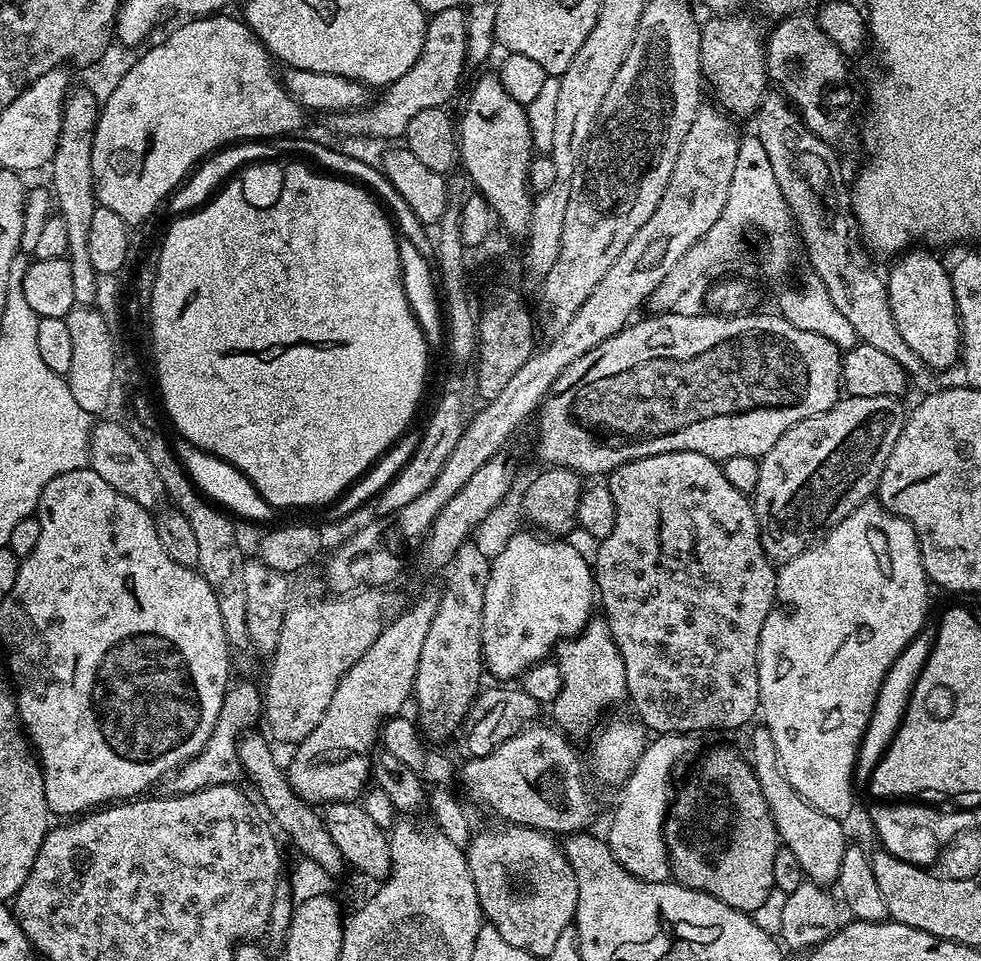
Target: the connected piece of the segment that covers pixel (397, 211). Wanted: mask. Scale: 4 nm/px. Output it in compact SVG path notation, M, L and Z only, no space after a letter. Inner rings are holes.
M265 138L255 142L237 142L231 146L225 146L207 157L208 161L212 164L212 176L216 176L216 180L220 180L220 176L224 176L224 172L232 172L232 168L236 168L236 164L244 164L244 160L252 160L252 156L265 156L266 158L274 158L275 160L279 160L281 157L288 158L291 156L307 158L309 161L317 160L317 162L312 162L319 165L321 169L335 174L337 177L347 178L359 184L364 191L369 192L390 213L399 235L414 242L415 249L422 254L424 259L428 261L433 259L434 240L430 235L429 229L416 217L414 210L410 210L410 206L406 206L406 201L402 199L402 194L398 194L398 190L394 190L394 186L390 186L390 182L384 177L383 171L377 165L375 168L374 165L367 164L366 161L359 160L356 156L347 156L346 153L339 152L336 148L327 148L324 144L315 144L312 140L296 139L300 138Z

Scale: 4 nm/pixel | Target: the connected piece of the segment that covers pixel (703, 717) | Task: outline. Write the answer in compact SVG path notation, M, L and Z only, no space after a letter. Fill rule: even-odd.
M667 452L666 454L654 454L650 458L638 458L631 460L629 464L623 464L614 469L613 472L607 473L606 483L610 494L614 498L614 510L616 517L614 518L614 530L608 537L599 541L596 552L596 560L594 559L594 575L596 577L596 590L598 593L599 607L604 607L602 612L603 619L607 620L610 626L610 634L614 638L614 642L618 646L618 650L622 654L622 662L626 666L626 686L628 687L627 699L632 700L632 704L636 707L635 715L638 717L639 723L643 724L645 729L652 734L693 734L692 732L716 732L719 728L740 728L743 724L751 725L752 719L757 719L760 712L760 679L758 678L758 666L760 665L760 635L762 634L762 626L766 622L766 618L770 614L773 604L776 602L776 573L773 561L768 559L768 555L762 550L762 542L760 541L760 531L758 530L758 522L756 521L756 511L752 508L751 499L745 493L734 490L734 486L730 486L730 481L726 479L723 467L717 461L706 458L702 454L694 454L693 452Z

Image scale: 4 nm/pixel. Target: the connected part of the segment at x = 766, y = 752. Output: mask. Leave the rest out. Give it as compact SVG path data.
M763 726L756 727L751 729L753 732L748 740L747 755L750 757L754 778L758 778L762 798L766 798L768 815L772 817L781 845L789 848L794 858L798 858L805 877L811 883L821 886L835 885L838 866L842 866L842 854L846 847L845 825L839 820L830 818L830 814L822 814L822 810L814 810L814 806L810 806L810 802L806 802L806 798L802 798L802 794L798 794L798 790L790 786L786 774L782 774L780 769L778 754L774 750L774 738L770 738L770 730Z

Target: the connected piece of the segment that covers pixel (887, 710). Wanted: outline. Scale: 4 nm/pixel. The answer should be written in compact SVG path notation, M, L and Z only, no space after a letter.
M925 625L919 634L912 639L904 648L902 654L894 660L887 671L887 676L883 680L882 686L878 690L878 698L874 702L874 710L870 722L864 731L864 737L860 743L860 749L856 755L856 765L852 771L852 782L856 786L867 785L868 779L874 774L878 762L884 756L884 751L890 746L890 742L896 736L898 726L906 714L906 706L910 702L912 688L916 684L916 679L921 674L928 661L929 654L936 639L936 629L933 625Z

